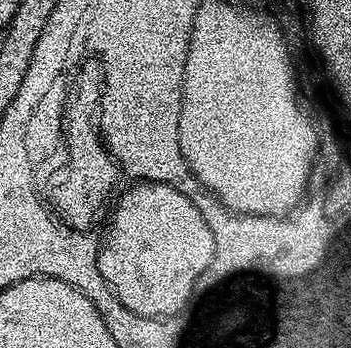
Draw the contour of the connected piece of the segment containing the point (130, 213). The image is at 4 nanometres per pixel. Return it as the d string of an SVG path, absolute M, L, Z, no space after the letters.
M156 181L139 182L134 186L132 192L120 198L115 209L110 209L111 225L103 240L98 241L101 278L107 280L115 297L133 314L152 318L176 316L192 303L195 286L204 279L215 255L211 228L201 212L193 207L192 197L181 190Z

